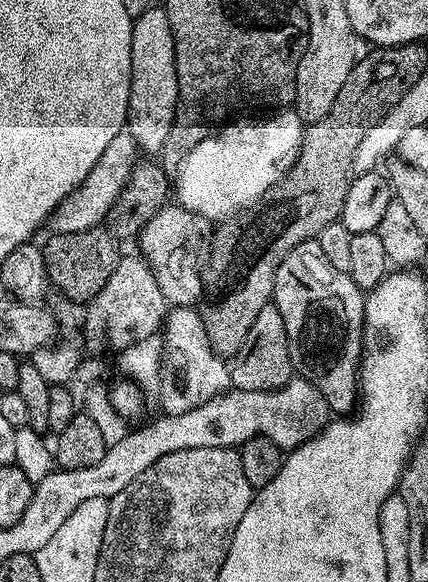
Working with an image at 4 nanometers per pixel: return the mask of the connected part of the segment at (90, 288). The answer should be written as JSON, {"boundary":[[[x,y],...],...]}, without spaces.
{"boundary":[[[94,226],[85,232],[52,233],[42,245],[47,278],[50,285],[61,292],[64,299],[87,304],[108,283],[123,257],[122,243],[105,226]]]}

